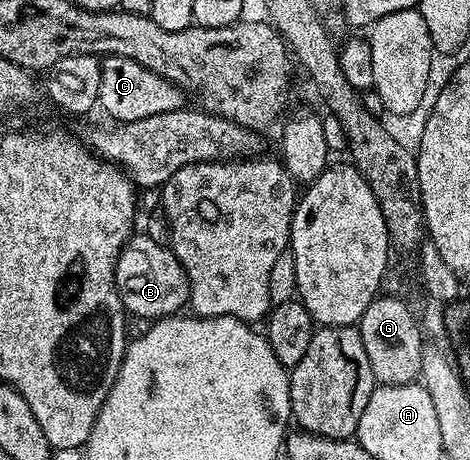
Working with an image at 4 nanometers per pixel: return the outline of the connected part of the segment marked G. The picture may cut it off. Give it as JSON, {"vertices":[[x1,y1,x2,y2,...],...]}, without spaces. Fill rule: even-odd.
{"vertices":[[376,296,357,322,361,343,365,343,365,355,369,355,369,367,373,367,379,385,410,385,420,380,423,371,423,333,414,311,403,300,402,296]]}

